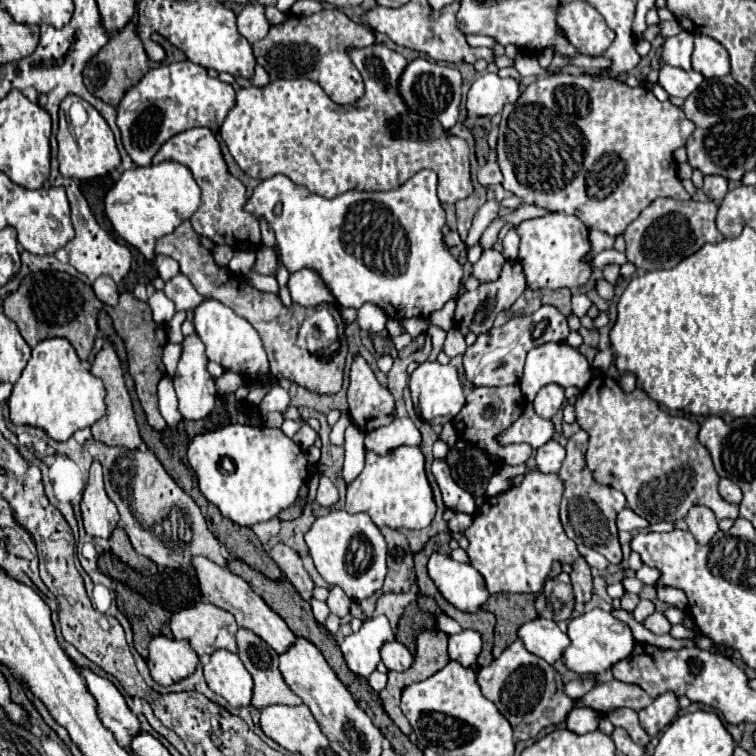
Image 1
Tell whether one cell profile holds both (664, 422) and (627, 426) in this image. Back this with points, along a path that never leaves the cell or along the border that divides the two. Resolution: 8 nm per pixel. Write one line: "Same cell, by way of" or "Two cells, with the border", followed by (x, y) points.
Same cell, by way of (652, 429)

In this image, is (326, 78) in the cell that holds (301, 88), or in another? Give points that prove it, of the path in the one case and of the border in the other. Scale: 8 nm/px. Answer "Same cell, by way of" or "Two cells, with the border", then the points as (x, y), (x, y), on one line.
Two cells, with the border (271, 80), (306, 77), (306, 79), (317, 83), (334, 103), (342, 106), (354, 105), (360, 99)

